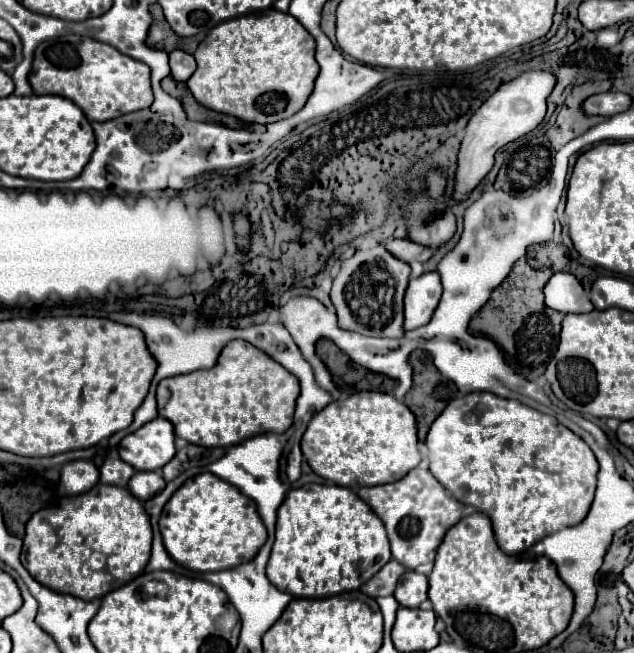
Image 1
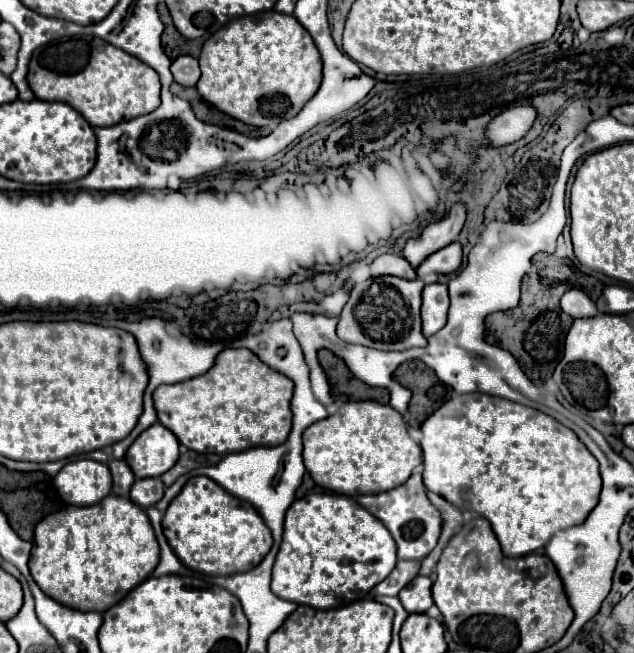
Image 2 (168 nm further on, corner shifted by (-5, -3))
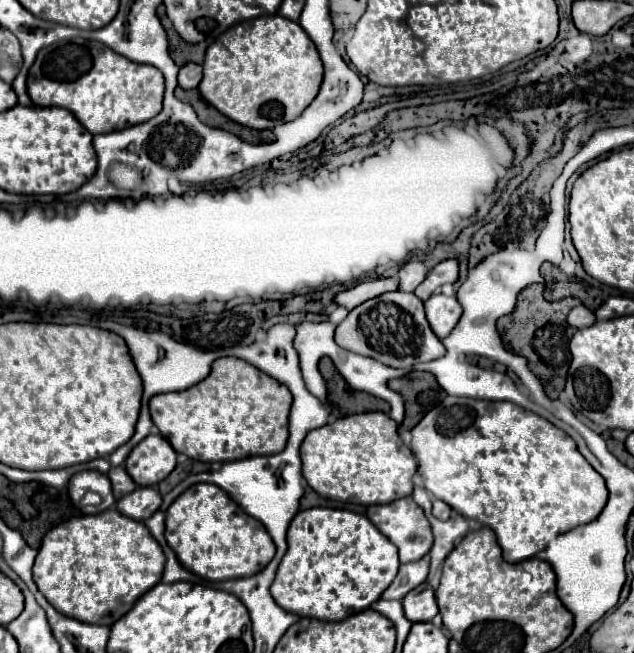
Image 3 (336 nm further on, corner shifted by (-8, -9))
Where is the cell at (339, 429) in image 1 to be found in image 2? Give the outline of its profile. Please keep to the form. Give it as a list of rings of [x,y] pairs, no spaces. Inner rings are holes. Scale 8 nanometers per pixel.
[[[347,401],[339,407],[335,415],[329,415],[327,419],[321,419],[305,429],[303,433],[303,459],[305,467],[311,473],[313,481],[325,489],[331,489],[335,493],[351,495],[357,493],[383,493],[389,489],[395,489],[403,485],[413,469],[421,465],[421,447],[409,437],[407,423],[399,411],[395,411],[391,405],[381,405],[377,401]]]

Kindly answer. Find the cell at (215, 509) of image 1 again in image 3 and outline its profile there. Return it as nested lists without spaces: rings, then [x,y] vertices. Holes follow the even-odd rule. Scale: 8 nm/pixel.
[[[196,483],[166,511],[166,543],[188,571],[206,581],[224,581],[260,573],[274,557],[276,547],[264,525],[250,517],[218,485]]]

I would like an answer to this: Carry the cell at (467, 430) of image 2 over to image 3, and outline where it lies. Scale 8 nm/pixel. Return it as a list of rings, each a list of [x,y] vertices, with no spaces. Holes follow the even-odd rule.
[[[448,395],[440,405],[428,411],[410,433],[410,449],[418,459],[418,471],[422,475],[424,487],[460,515],[468,519],[480,519],[486,527],[490,527],[496,533],[502,555],[510,563],[536,555],[558,533],[590,523],[598,517],[608,501],[604,479],[578,453],[574,439],[544,417],[514,403],[478,401]]]

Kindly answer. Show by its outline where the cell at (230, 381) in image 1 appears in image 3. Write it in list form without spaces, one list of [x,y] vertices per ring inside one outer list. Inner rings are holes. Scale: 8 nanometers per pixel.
[[[220,357],[210,375],[178,393],[160,393],[150,399],[150,417],[174,451],[192,459],[238,461],[254,455],[274,455],[288,441],[288,411],[292,395],[286,385],[268,377],[238,357]]]

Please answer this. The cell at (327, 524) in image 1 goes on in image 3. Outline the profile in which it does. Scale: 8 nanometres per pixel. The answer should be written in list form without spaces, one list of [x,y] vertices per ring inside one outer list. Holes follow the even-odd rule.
[[[314,507],[300,511],[288,529],[288,551],[270,587],[274,601],[298,617],[342,621],[378,601],[398,573],[398,549],[366,515]]]

